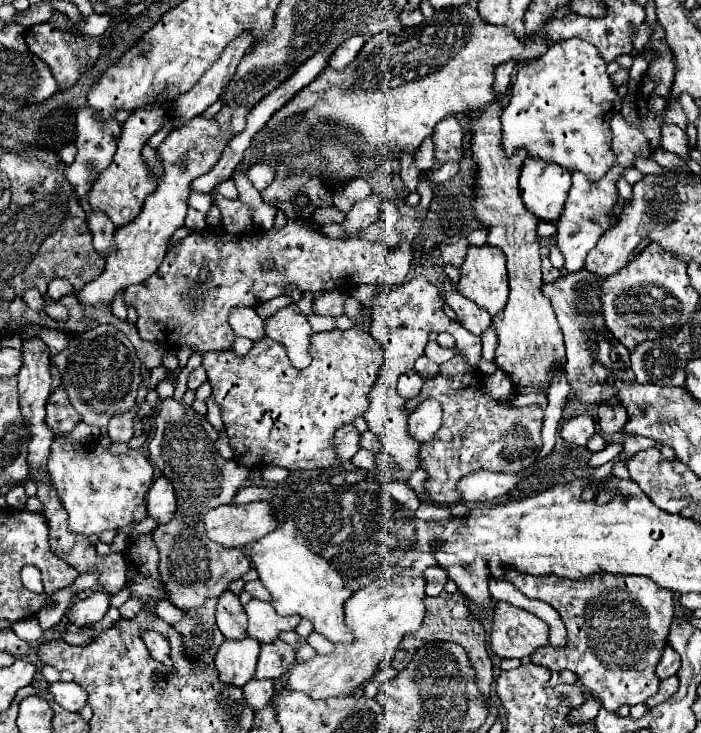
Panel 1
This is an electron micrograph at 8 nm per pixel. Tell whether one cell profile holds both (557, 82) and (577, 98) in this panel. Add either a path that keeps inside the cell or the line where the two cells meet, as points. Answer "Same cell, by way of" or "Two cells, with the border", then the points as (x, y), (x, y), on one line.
Same cell, by way of (565, 92)

